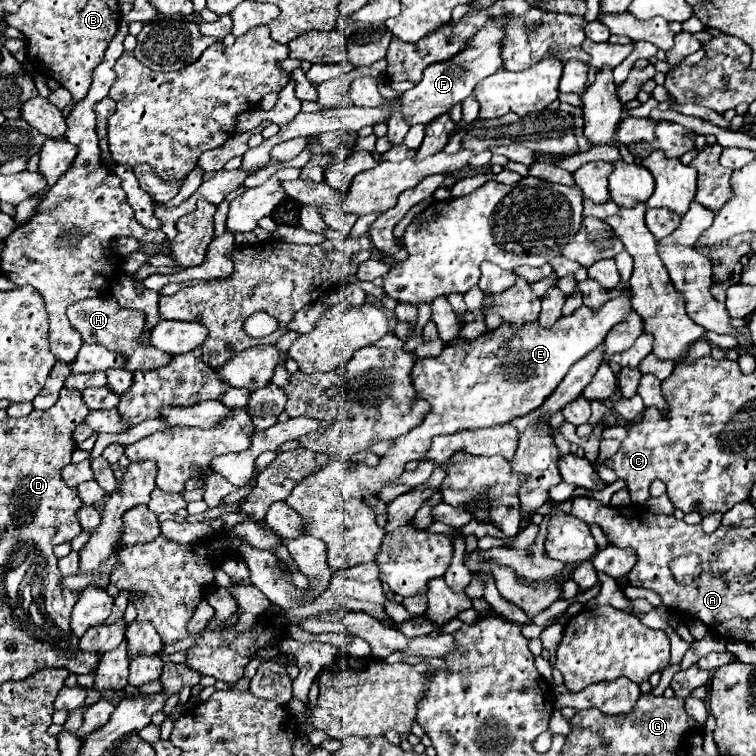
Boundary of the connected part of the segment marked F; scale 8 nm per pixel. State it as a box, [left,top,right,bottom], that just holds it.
[401,16,507,126]

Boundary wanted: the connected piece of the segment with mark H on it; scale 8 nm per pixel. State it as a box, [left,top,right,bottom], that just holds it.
[67,296,171,370]

